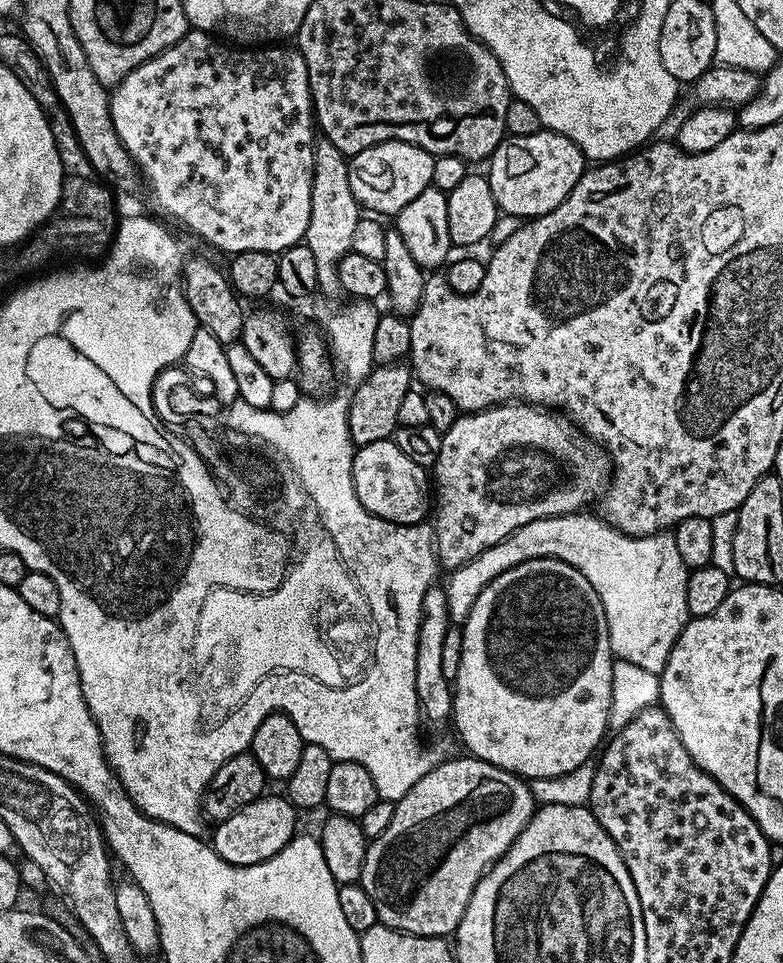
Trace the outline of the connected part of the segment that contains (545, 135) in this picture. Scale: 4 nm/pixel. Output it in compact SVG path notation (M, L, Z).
M541 130L525 136L508 136L500 141L487 161L486 175L490 182L490 190L494 190L494 202L501 213L508 216L524 216L520 218L535 218L545 216L550 210L554 210L570 194L570 190L586 171L586 157L582 150L570 138L566 138L557 132Z

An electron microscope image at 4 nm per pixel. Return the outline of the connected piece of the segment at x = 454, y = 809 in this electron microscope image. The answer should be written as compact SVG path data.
M463 755L456 756L453 760L441 759L436 767L430 769L422 778L418 778L418 782L414 782L414 786L410 786L406 795L401 800L395 801L396 809L390 826L386 826L386 830L382 830L382 834L371 837L358 883L361 888L366 890L366 894L370 894L370 902L374 902L377 921L385 924L387 928L393 928L399 932L409 932L412 936L451 937L455 933L456 927L462 922L462 914L466 914L466 906L470 902L470 894L474 894L474 886L478 886L484 873L502 858L502 854L506 854L506 850L510 850L510 846L518 838L518 834L536 813L538 805L536 799L532 797L532 790L527 779L502 770L485 760L479 760L477 756Z

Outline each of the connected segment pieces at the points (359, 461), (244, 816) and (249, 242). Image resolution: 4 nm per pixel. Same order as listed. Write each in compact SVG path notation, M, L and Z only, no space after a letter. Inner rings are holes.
M395 439L359 445L352 457L352 477L358 502L362 502L370 514L392 524L423 524L429 519L434 504L429 469L402 454Z
M265 794L215 825L216 833L210 836L212 849L228 864L261 864L274 858L297 835L296 816L298 809L283 795Z
M189 30L178 42L174 42L174 46L130 70L130 74L115 85L108 101L114 130L136 163L143 183L144 180L148 183L148 192L152 195L151 211L177 220L186 231L201 236L210 247L221 248L227 254L246 250L279 254L301 243L306 226L310 226L310 186L314 182L314 146L318 139L318 125L312 110L312 91L304 55L295 46L284 47L288 46L233 46L213 33Z

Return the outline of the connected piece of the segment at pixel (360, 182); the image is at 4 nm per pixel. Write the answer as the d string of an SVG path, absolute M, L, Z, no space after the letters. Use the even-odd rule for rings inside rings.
M387 140L375 144L349 159L350 190L354 192L354 198L360 203L361 209L368 211L369 208L372 211L369 213L385 212L388 218L395 217L402 206L406 206L406 202L414 202L422 190L430 187L435 161L436 157L431 152L410 142Z

